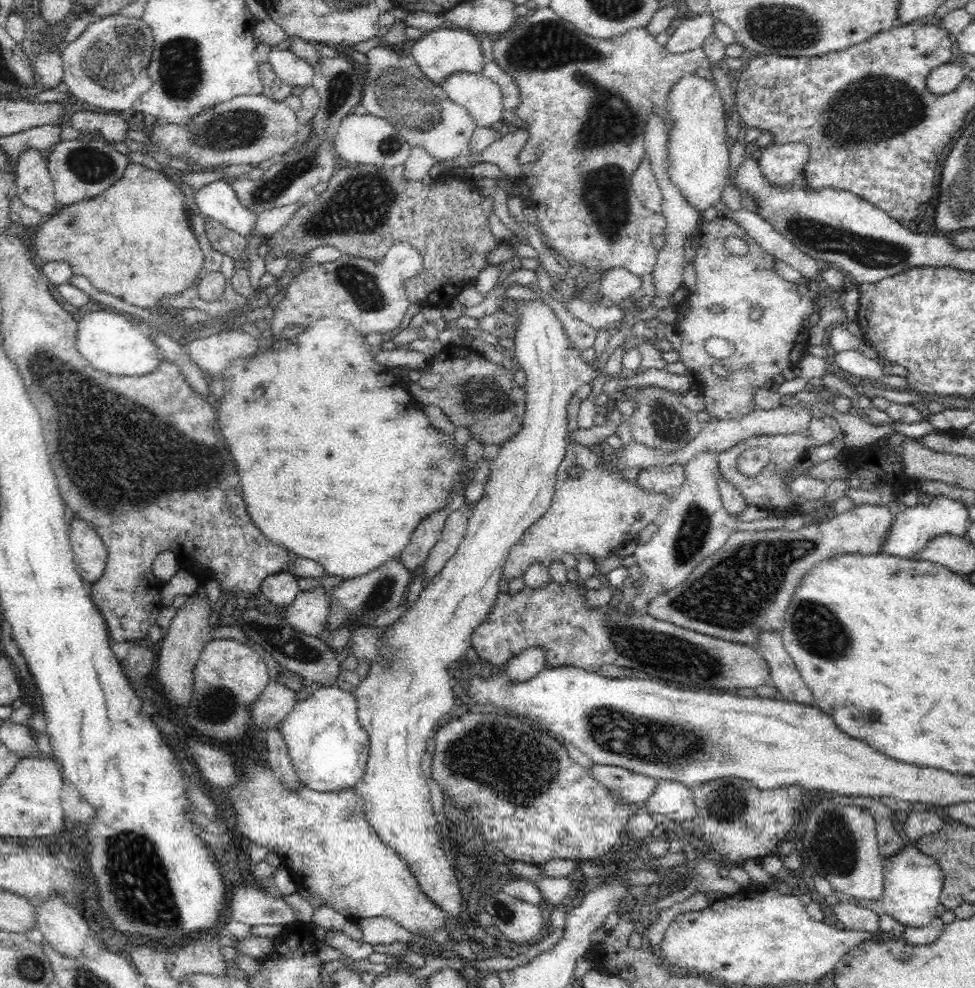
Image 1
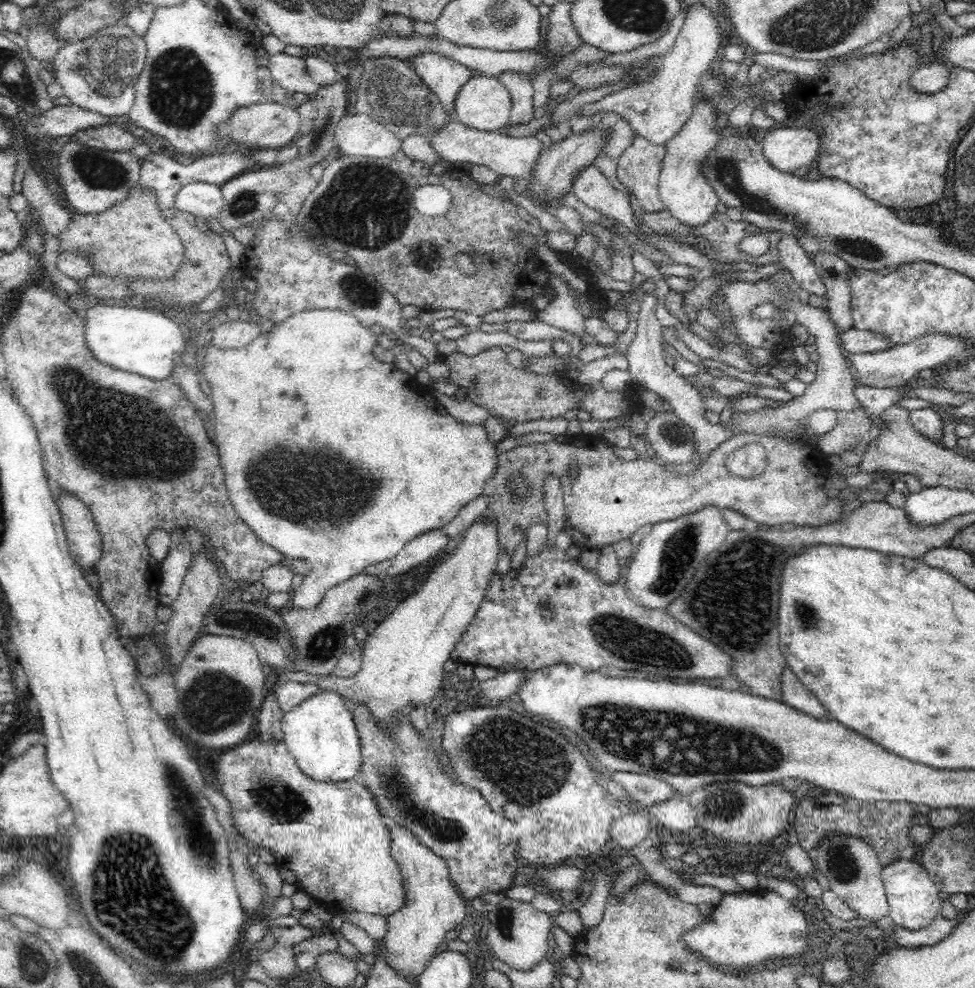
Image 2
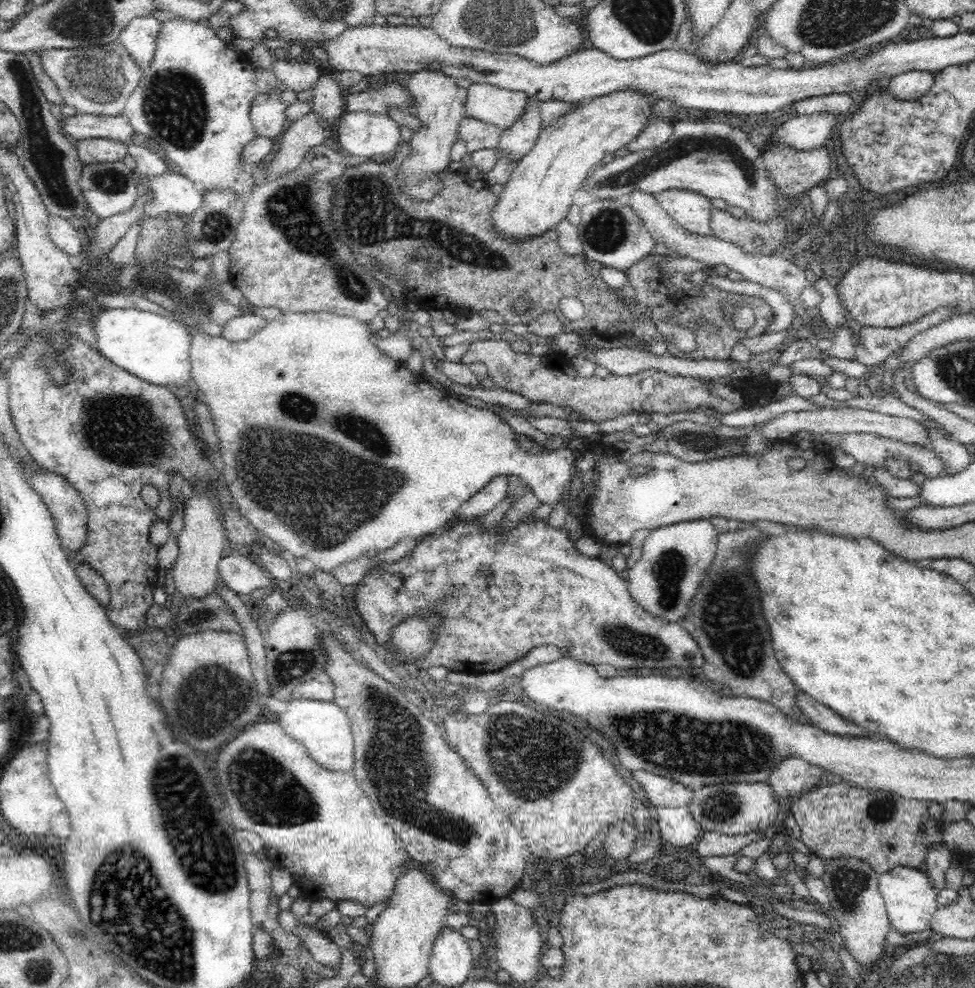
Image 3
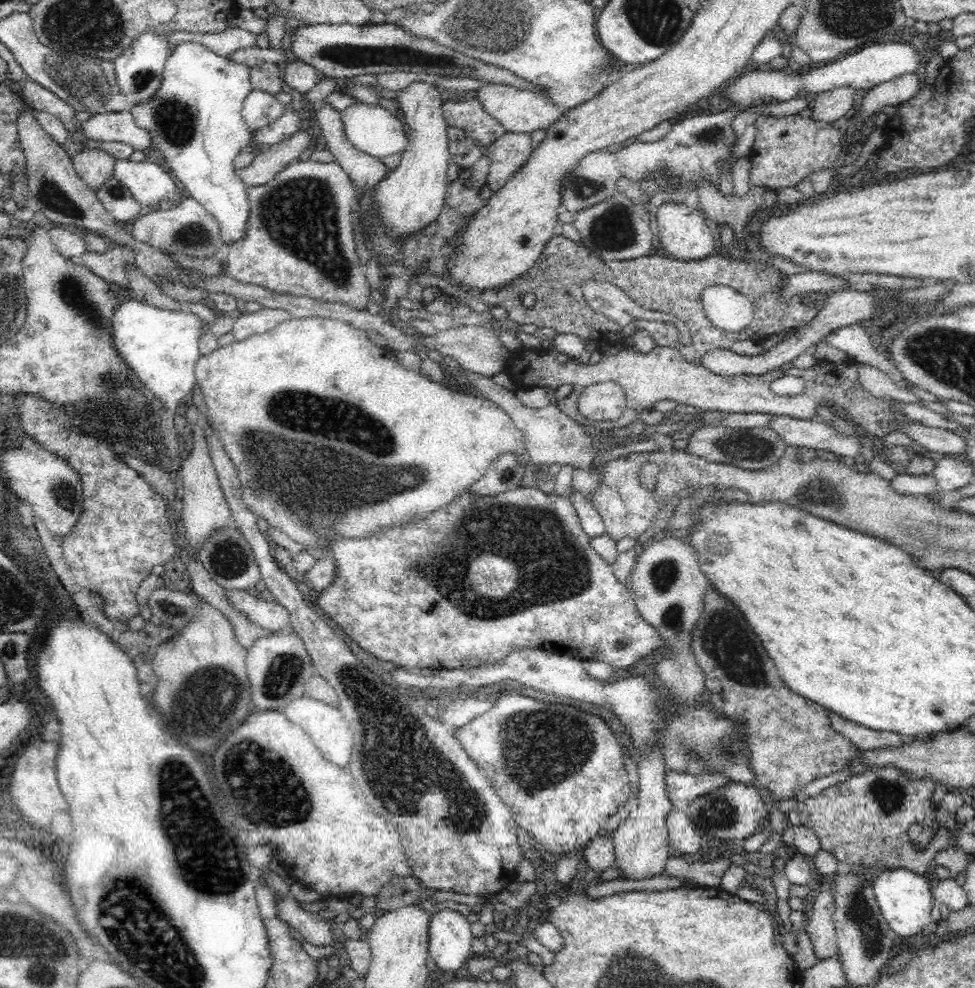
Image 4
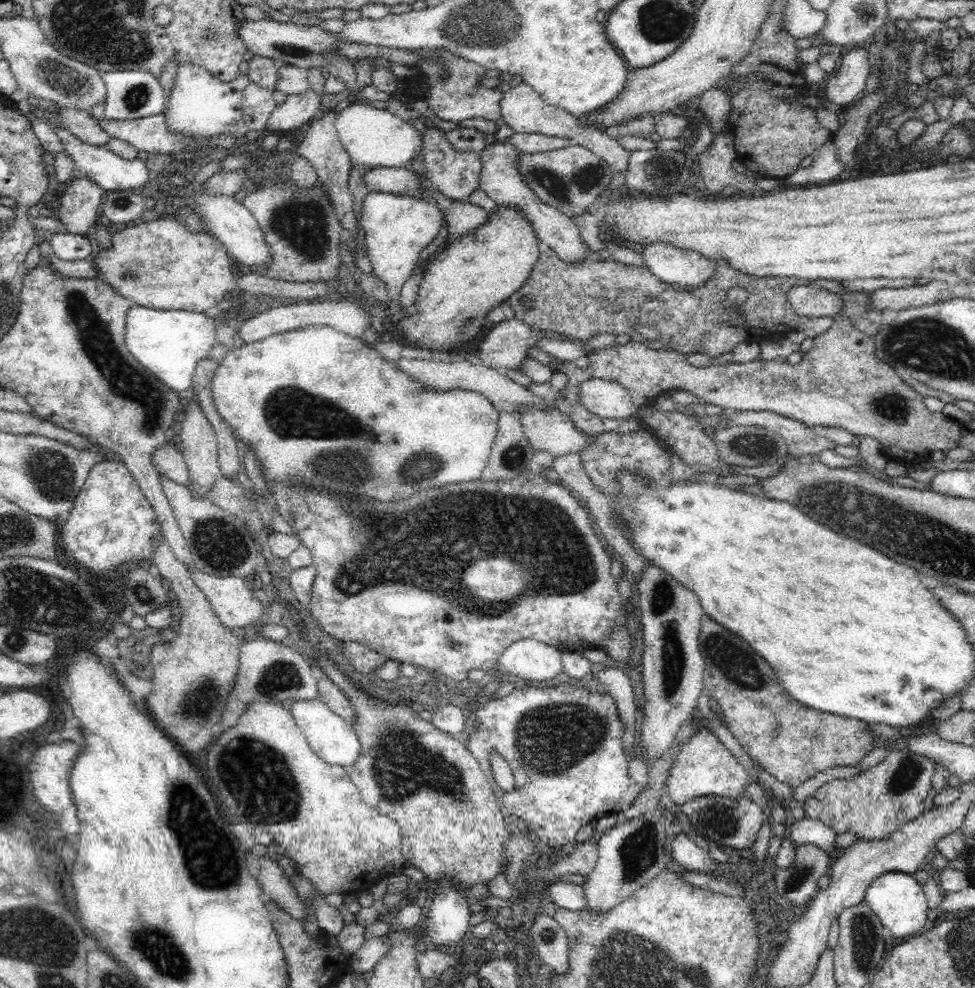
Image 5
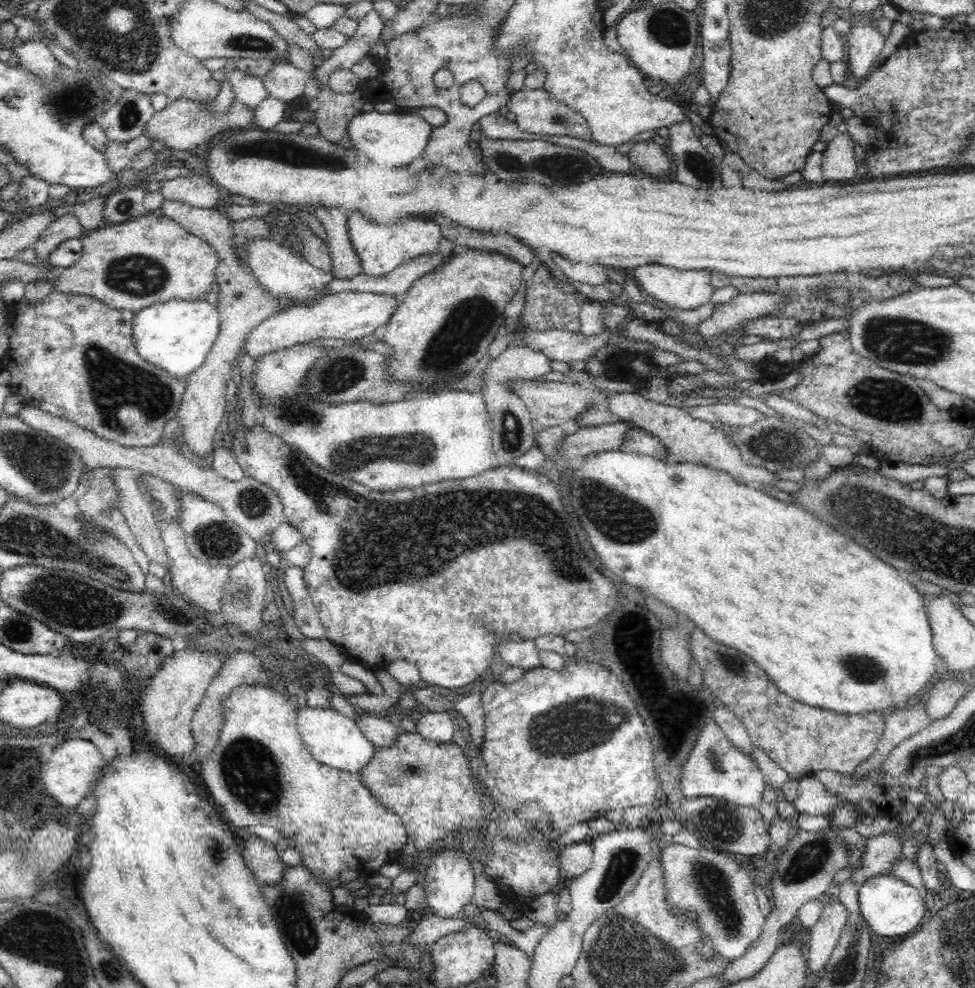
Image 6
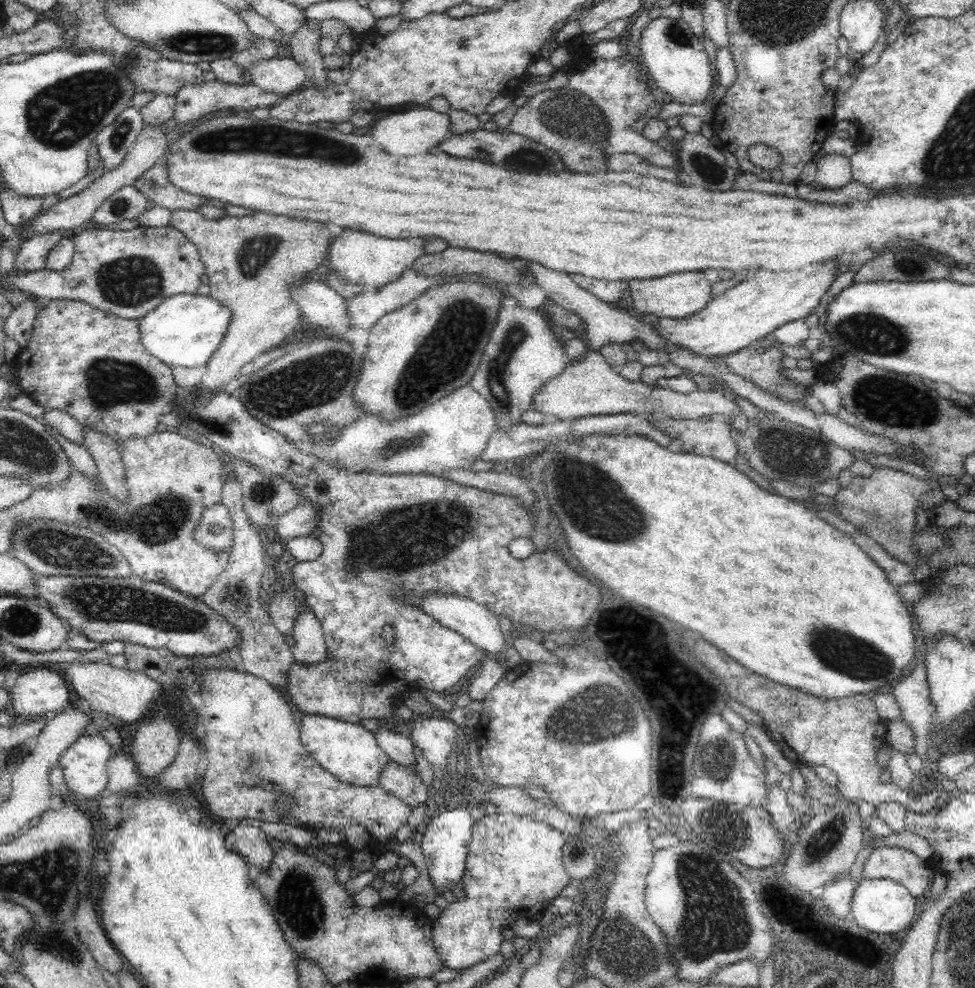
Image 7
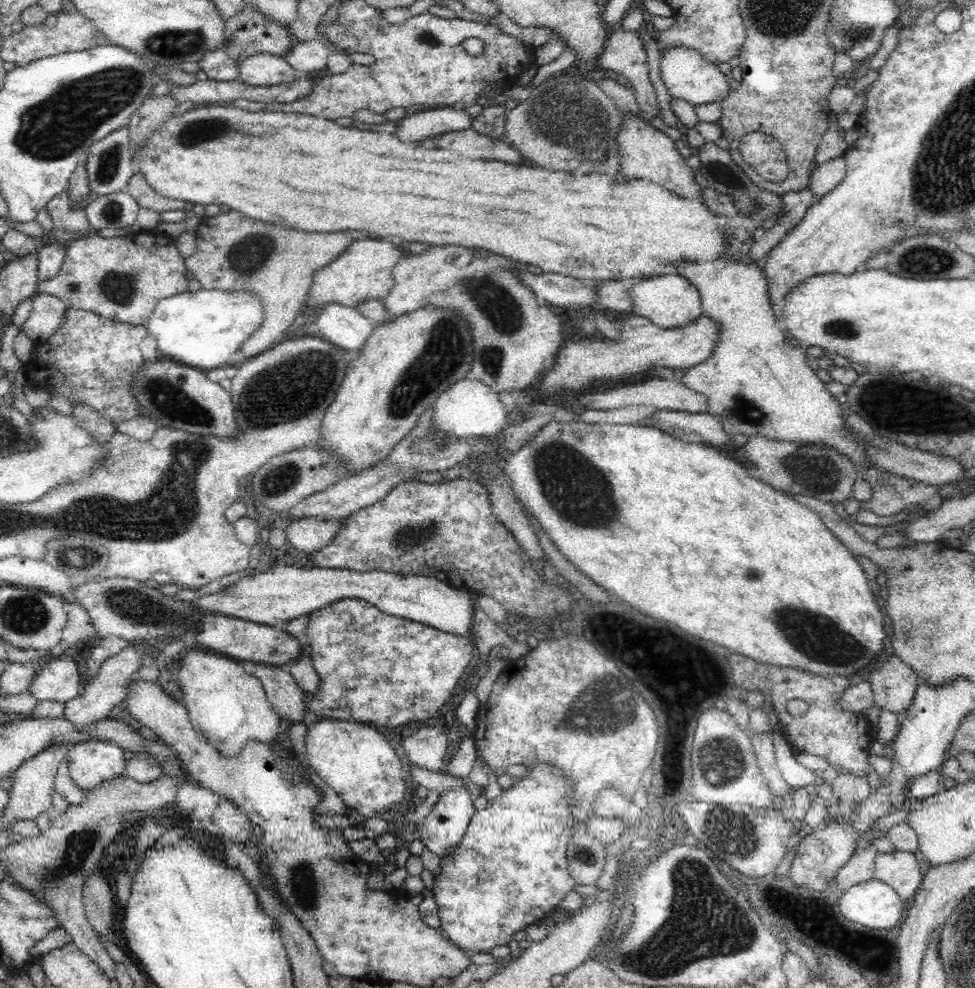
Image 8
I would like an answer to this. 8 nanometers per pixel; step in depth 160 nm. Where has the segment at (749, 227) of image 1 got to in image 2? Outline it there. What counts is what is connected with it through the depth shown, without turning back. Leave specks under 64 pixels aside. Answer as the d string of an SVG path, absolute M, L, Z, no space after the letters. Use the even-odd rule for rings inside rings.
M781 235L778 240L778 263L787 268L792 276L801 284L804 290L811 294L826 294L826 287L818 276L812 256L796 241L794 235Z

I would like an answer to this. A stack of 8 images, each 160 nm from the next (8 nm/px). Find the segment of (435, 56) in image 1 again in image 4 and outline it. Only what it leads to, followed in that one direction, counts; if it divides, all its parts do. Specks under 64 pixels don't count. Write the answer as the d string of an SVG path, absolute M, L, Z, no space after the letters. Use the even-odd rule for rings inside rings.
M430 80L422 82L412 82L410 86L406 86L404 90L400 90L396 96L398 108L402 110L405 118L404 125L406 126L407 139L406 148L402 154L402 158L398 166L391 169L387 176L378 184L376 188L376 196L374 196L375 204L379 206L379 217L383 222L389 236L401 236L406 238L406 234L417 232L426 226L428 222L432 222L438 214L443 212L445 206L445 198L447 195L447 172L448 164L451 161L448 153L448 129L450 128L447 115L443 113L443 104L446 101L441 97L442 89L435 84L430 83Z

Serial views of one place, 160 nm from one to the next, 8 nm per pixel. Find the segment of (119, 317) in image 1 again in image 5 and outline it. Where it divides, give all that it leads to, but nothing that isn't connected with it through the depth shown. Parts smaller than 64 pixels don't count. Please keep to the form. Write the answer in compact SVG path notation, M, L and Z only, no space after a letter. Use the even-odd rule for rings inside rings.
M132 303L126 316L125 343L140 366L178 395L191 387L197 362L209 356L217 342L216 321L196 311L156 310Z

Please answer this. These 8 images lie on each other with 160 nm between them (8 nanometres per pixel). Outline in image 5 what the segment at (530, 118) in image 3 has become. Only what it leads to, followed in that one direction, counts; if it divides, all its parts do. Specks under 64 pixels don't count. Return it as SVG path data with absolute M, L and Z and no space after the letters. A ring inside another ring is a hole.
M505 141L496 145L490 145L479 153L482 161L481 176L479 187L486 192L497 205L500 206L517 206L521 210L528 222L532 225L537 239L544 249L550 249L555 252L564 262L582 262L584 258L590 257L586 254L587 245L580 236L576 224L568 215L564 216L563 212L558 212L556 208L543 203L536 193L526 185L524 177L519 171L519 152L517 148Z

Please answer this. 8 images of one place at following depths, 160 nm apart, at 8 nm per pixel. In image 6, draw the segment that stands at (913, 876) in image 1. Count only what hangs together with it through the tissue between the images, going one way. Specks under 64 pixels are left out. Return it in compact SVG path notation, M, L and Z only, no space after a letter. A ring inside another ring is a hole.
M890 874L878 875L864 882L859 890L860 912L870 928L880 936L904 936L908 932L916 932L926 912L925 902L920 892L902 879Z

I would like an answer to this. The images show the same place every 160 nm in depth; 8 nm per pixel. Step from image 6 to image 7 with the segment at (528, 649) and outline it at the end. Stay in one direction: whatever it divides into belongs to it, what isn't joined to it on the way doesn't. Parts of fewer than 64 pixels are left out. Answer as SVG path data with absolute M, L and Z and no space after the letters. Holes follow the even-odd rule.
M430 593L425 597L416 597L415 602L421 606L421 609L433 616L442 626L458 632L470 640L474 646L484 650L489 657L502 659L506 653L504 634L500 629L500 623L497 616L484 604L478 604L476 601L454 595L434 595Z

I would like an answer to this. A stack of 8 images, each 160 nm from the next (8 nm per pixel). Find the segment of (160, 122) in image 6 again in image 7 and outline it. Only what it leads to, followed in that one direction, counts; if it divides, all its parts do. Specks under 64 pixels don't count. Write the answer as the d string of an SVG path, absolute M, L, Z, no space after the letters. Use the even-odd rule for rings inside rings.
M222 81L213 83L203 82L201 85L186 85L176 93L176 101L173 112L173 120L184 131L186 128L195 125L202 116L211 112L219 112L221 110L236 110L240 114L248 115L257 108L272 107L277 96L274 93L262 90L256 84L250 85L233 85Z

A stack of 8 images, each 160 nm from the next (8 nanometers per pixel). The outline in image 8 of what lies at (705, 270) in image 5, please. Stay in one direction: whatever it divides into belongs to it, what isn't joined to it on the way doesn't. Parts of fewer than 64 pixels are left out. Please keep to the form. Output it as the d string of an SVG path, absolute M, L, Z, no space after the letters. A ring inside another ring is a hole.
M678 273L636 280L627 293L632 301L630 317L649 318L660 328L684 326L684 324L696 320L703 313L699 290L690 280Z

